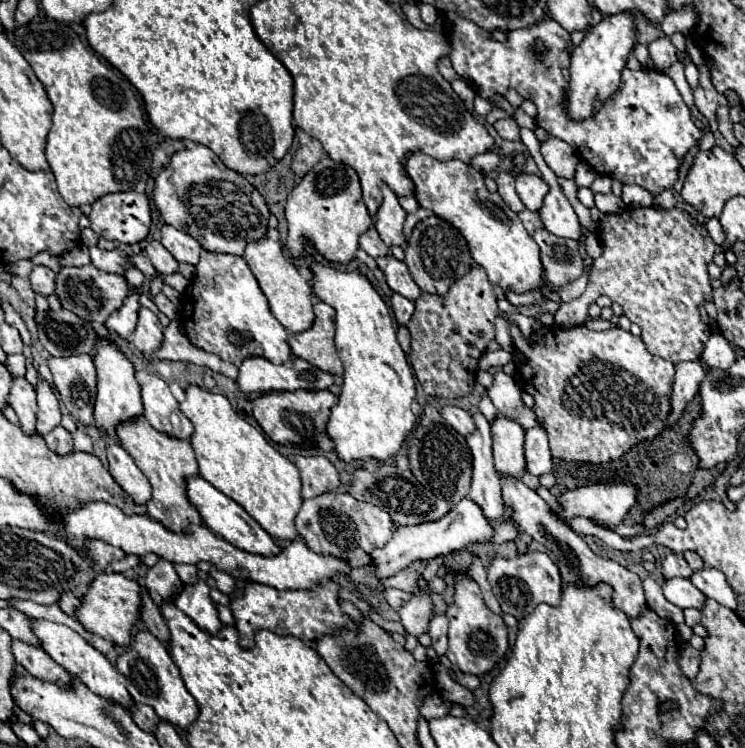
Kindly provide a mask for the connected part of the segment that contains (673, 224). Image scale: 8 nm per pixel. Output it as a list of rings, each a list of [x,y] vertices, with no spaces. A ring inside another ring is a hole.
[[[626,208],[618,214],[606,214],[598,224],[598,236],[604,246],[604,254],[594,260],[588,288],[602,288],[612,302],[620,304],[624,316],[638,324],[642,340],[650,354],[666,358],[670,362],[698,360],[704,342],[710,336],[710,326],[700,320],[698,306],[712,302],[712,284],[706,266],[712,262],[716,252],[724,252],[722,246],[706,234],[702,224],[680,208],[658,210],[658,208]]]

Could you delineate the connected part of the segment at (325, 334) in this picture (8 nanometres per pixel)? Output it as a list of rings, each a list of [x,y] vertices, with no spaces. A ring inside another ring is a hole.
[[[316,302],[314,314],[314,326],[306,332],[290,334],[288,344],[294,356],[318,366],[328,374],[342,376],[344,368],[334,348],[334,310],[324,302]]]

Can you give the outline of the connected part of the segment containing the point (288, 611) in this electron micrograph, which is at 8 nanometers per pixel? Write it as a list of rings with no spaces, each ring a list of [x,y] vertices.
[[[328,580],[326,584],[318,584],[318,588],[310,590],[276,590],[266,584],[250,582],[244,588],[244,594],[230,604],[234,624],[240,636],[240,646],[252,648],[256,632],[264,628],[280,636],[290,634],[302,642],[312,642],[324,634],[332,634],[336,628],[342,626],[356,630],[358,624],[354,624],[338,606],[338,588],[340,586],[332,580]]]

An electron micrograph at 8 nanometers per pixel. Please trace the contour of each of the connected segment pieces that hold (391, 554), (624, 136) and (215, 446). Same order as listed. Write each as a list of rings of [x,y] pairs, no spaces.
[[[464,498],[452,508],[452,512],[448,512],[438,522],[426,522],[426,524],[418,524],[418,526],[400,526],[384,548],[376,548],[372,552],[372,560],[374,560],[376,572],[380,576],[392,576],[400,568],[412,564],[416,558],[432,560],[436,556],[442,556],[442,554],[448,554],[454,550],[462,550],[474,542],[486,542],[492,538],[492,534],[494,534],[494,528],[490,526],[490,522],[482,514],[482,510],[470,498]]]
[[[444,12],[444,16],[448,20],[452,20],[452,28],[450,28],[450,62],[454,66],[454,70],[476,90],[480,92],[480,96],[484,98],[492,98],[492,94],[500,92],[506,94],[506,90],[512,86],[518,90],[518,94],[522,98],[528,98],[536,104],[538,108],[538,116],[536,122],[548,130],[552,136],[568,142],[598,174],[606,174],[610,178],[620,180],[622,184],[638,184],[642,188],[646,188],[648,192],[652,192],[654,196],[660,194],[662,190],[672,190],[676,180],[678,180],[678,168],[684,160],[684,156],[688,154],[690,148],[694,148],[702,138],[704,138],[704,130],[696,128],[696,124],[692,122],[692,114],[688,110],[688,106],[684,104],[678,88],[674,86],[674,82],[660,70],[638,70],[632,72],[628,68],[622,70],[622,82],[620,88],[614,96],[610,96],[604,106],[588,120],[582,122],[574,122],[572,118],[568,118],[568,114],[564,112],[562,106],[562,98],[566,94],[566,82],[568,82],[568,68],[570,68],[570,32],[566,32],[556,20],[546,18],[540,24],[532,26],[532,28],[524,28],[524,30],[514,30],[508,34],[508,42],[492,42],[490,40],[490,32],[476,26],[474,22],[462,18],[456,12]]]
[[[188,386],[180,410],[194,424],[190,444],[196,452],[200,476],[238,502],[272,538],[296,540],[294,518],[304,502],[296,464],[282,456],[258,428],[242,420],[222,394],[214,394],[200,386]]]

